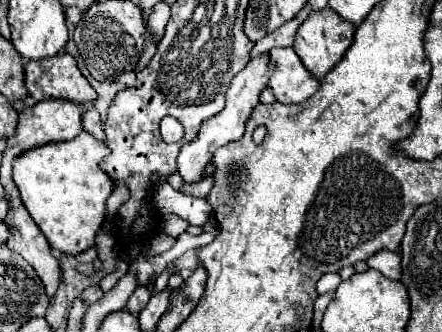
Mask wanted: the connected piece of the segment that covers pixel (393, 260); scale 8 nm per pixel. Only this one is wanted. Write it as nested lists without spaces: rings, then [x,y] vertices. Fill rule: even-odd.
[[[380,251],[366,261],[372,269],[380,271],[384,277],[398,281],[400,279],[400,255],[392,251]]]

